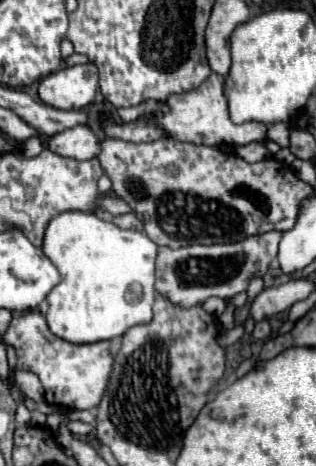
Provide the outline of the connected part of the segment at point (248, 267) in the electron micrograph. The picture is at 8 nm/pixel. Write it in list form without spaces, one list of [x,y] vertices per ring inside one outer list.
[[[268,231],[262,235],[246,237],[238,243],[186,245],[180,249],[160,247],[156,257],[156,291],[168,297],[172,303],[184,307],[204,303],[212,295],[230,299],[246,291],[252,277],[262,277],[268,271],[270,261],[278,255],[280,237],[280,231]]]

